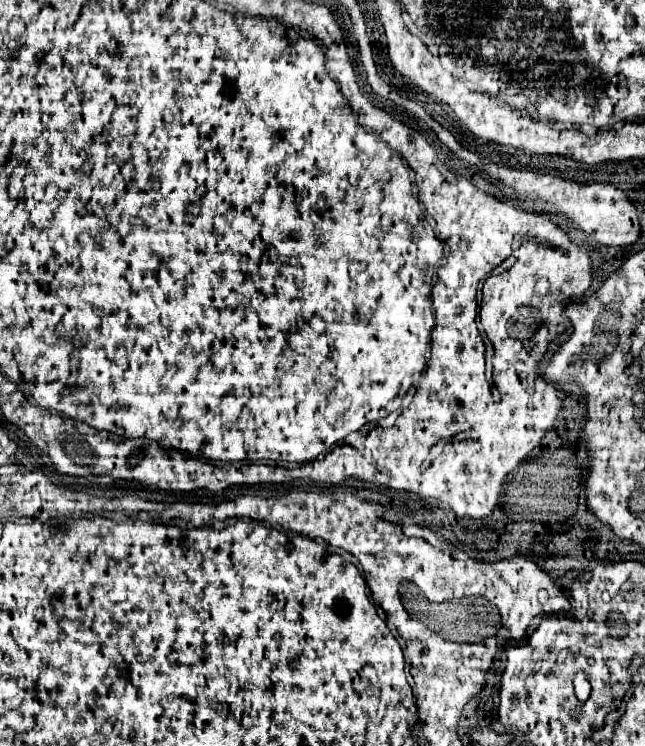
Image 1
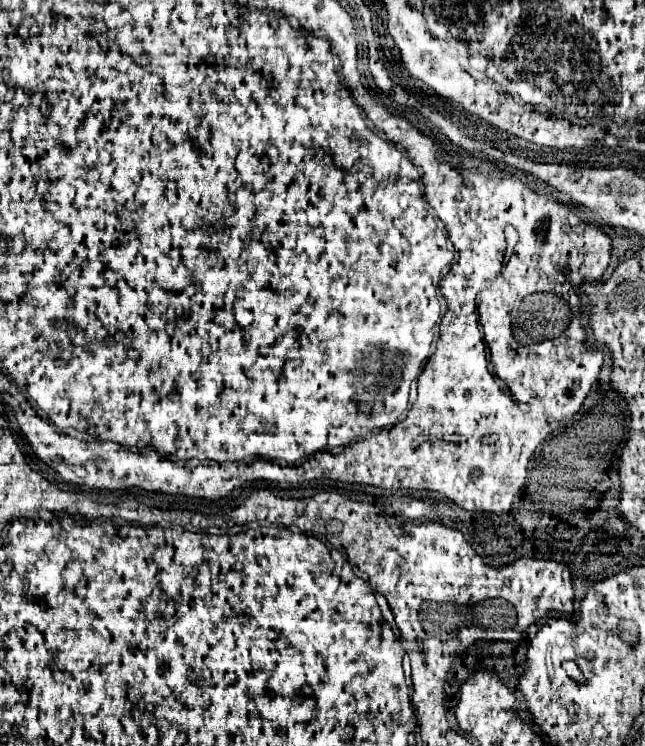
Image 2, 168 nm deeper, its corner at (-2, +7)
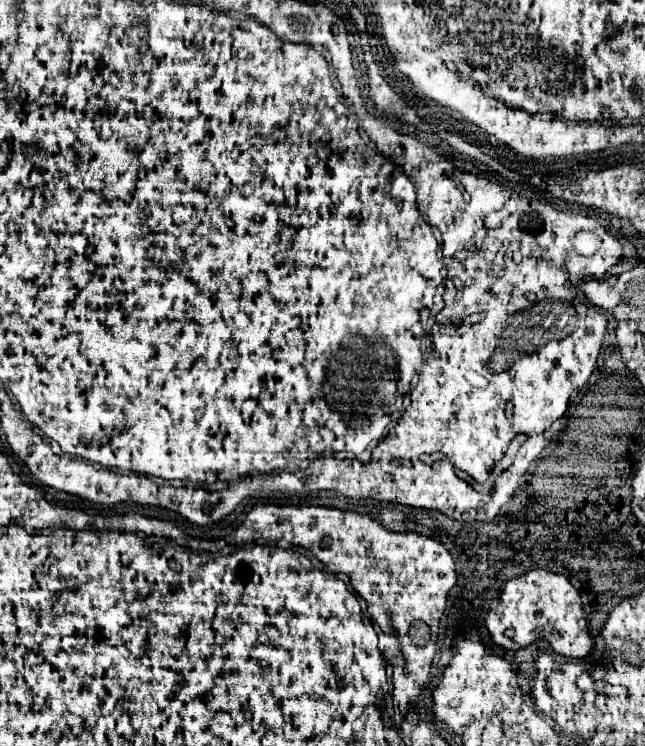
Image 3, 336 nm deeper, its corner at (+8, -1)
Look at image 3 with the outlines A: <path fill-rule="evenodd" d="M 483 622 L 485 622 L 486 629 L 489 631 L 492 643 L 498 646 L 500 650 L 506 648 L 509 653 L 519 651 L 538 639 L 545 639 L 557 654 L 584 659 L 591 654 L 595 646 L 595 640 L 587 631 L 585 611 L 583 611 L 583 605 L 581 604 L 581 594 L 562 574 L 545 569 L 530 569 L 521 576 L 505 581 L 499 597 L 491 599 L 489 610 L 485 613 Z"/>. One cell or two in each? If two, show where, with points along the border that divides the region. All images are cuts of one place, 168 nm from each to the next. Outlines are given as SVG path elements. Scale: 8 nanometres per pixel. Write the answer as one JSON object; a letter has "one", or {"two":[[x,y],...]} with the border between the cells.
{"A":"one"}

